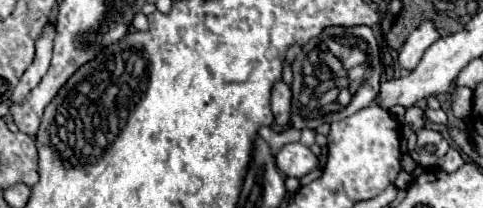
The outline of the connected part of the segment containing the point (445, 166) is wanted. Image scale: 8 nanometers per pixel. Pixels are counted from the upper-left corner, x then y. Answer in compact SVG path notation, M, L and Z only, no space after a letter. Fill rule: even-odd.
M453 151L453 155L445 155L445 157L441 157L441 159L437 161L437 165L439 165L443 171L453 173L453 171L457 171L457 169L463 165L463 157L461 157L459 151Z

